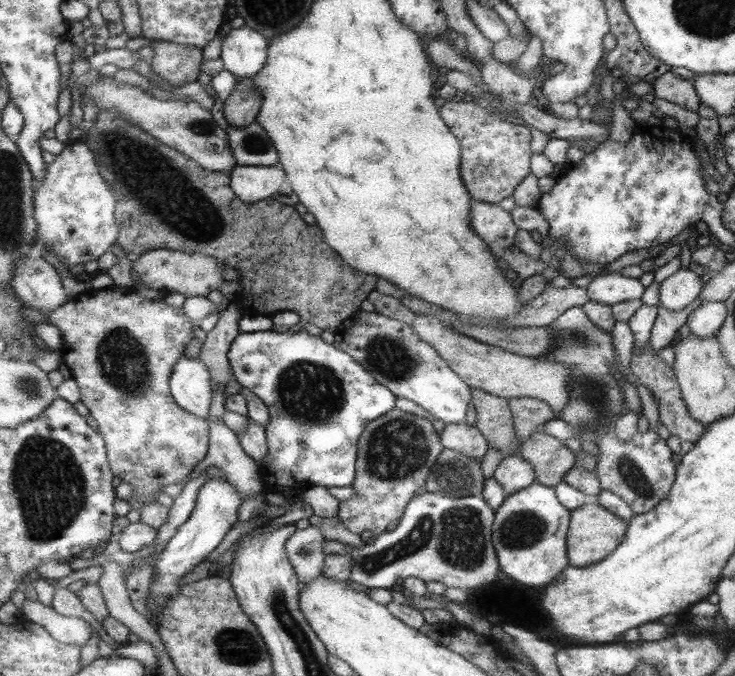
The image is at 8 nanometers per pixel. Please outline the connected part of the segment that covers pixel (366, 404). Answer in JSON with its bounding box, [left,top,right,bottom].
[227,330,396,495]

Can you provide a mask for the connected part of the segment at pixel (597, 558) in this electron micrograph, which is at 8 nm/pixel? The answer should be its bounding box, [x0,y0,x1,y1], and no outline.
[567,501,628,567]

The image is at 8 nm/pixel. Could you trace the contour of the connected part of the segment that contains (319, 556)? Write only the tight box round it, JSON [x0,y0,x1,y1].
[285,526,326,586]

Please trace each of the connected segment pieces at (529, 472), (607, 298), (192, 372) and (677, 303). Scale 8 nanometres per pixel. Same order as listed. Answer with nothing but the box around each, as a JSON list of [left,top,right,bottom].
[[492,455,536,496],[585,272,644,304],[168,355,211,419],[658,268,701,311]]

